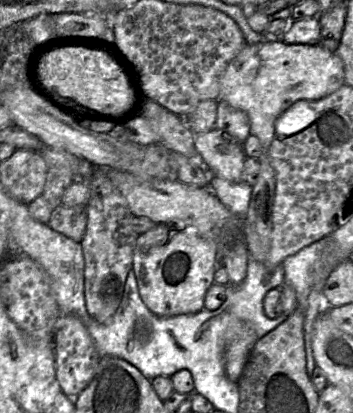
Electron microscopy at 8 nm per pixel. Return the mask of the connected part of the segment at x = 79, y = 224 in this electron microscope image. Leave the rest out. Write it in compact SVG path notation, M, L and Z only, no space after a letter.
M61 204L53 210L47 224L54 231L80 242L86 231L87 219L87 205L68 207Z

